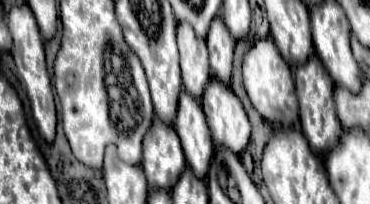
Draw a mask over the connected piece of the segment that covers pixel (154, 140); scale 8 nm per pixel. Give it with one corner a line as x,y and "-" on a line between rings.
158,120
152,122
150,132
144,138
142,168
150,188
174,188
182,170
186,168
186,160
178,142
178,134
172,126
164,126

